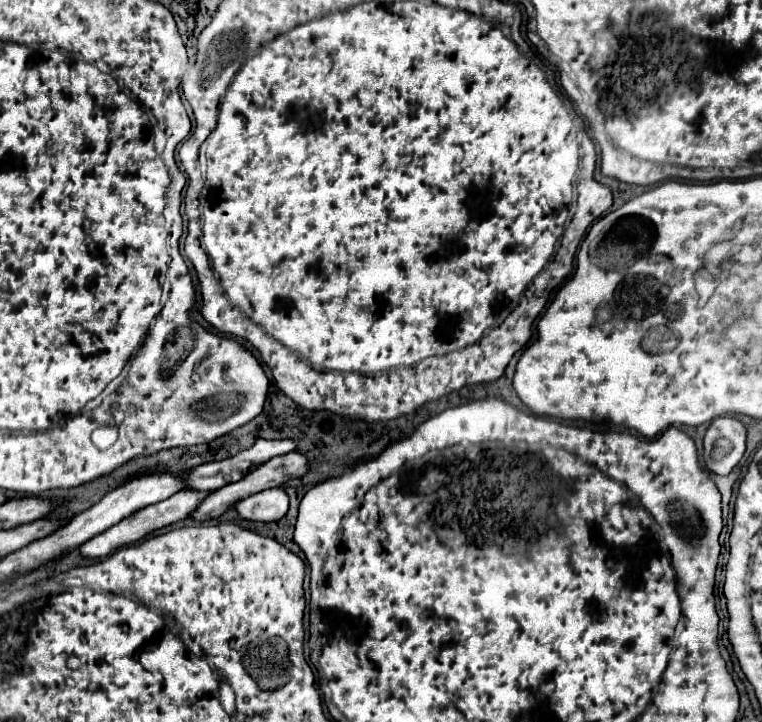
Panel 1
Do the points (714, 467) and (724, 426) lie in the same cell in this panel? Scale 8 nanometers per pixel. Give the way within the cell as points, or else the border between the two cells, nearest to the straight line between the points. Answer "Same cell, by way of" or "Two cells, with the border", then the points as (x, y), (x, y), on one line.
Same cell, by way of (721, 465), (739, 448)

